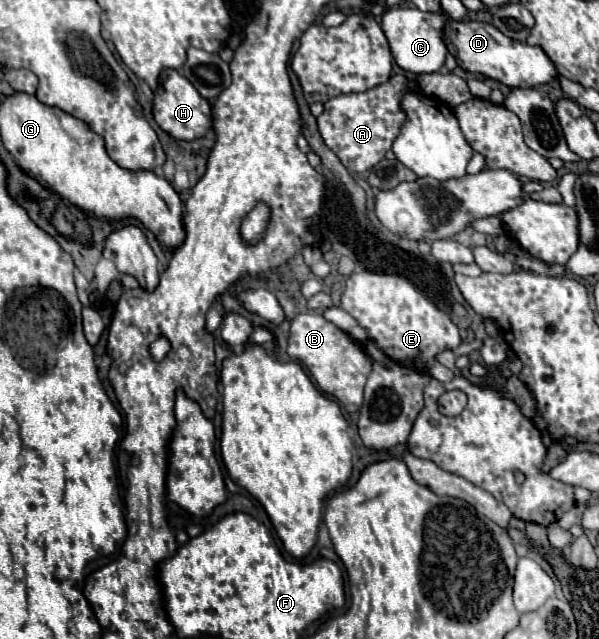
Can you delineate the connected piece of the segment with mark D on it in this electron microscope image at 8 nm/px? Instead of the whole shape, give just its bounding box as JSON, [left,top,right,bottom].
[446,21,558,87]

